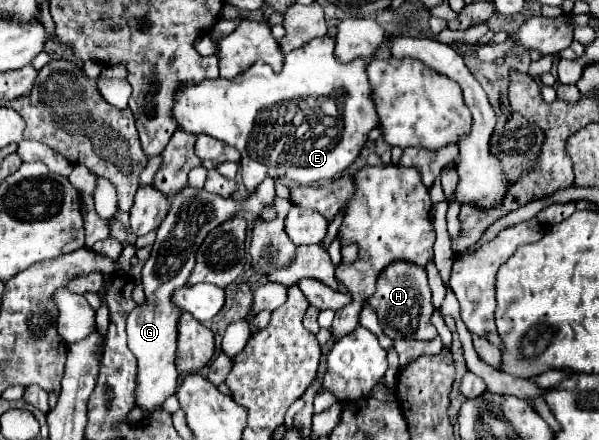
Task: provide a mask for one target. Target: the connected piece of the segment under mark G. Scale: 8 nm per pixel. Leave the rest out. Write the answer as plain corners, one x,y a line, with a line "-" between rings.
184,188
172,198
170,214
158,228
158,236
146,266
142,268
142,286
146,294
146,304
136,306
128,316
128,346
138,358
138,378
136,378
136,404
144,410
154,410
172,396
178,388
178,370
174,366
176,354
176,320
180,312
172,306
172,292
182,288
194,268
194,254
200,242
228,220
236,212
236,200
210,194
204,188

